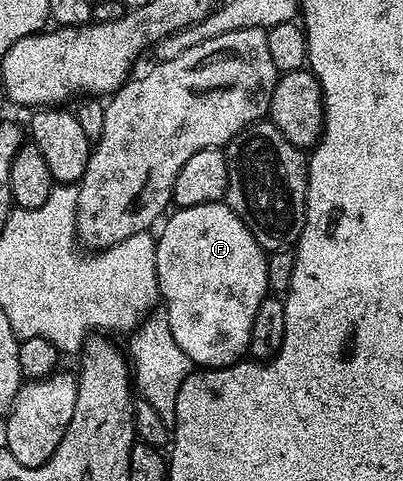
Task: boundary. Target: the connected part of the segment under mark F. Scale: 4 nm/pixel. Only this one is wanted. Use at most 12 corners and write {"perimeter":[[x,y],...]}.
{"perimeter":[[223,201],[156,238],[162,308],[197,367],[248,354],[269,255]]}

